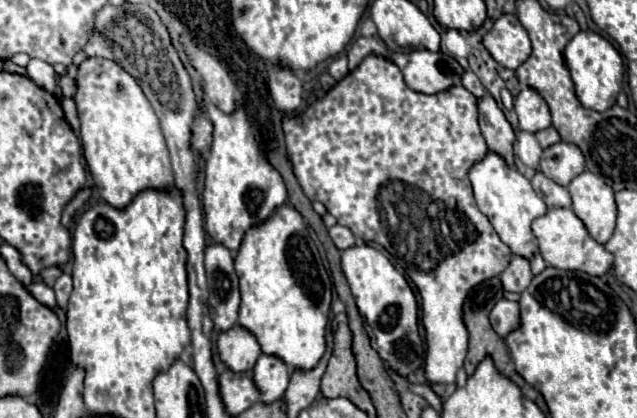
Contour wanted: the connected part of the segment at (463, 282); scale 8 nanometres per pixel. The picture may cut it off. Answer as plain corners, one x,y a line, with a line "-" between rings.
368,56
302,114
284,116
282,128
286,150
304,194
310,200
322,202
338,224
350,228
354,236
384,246
418,286
428,344
426,378
430,382
454,384
468,348
462,304
476,284
498,276
512,260
510,248
478,210
468,180
470,168
489,151
478,123
476,96
464,86
452,86
430,96
414,92
404,84
402,72
394,62

